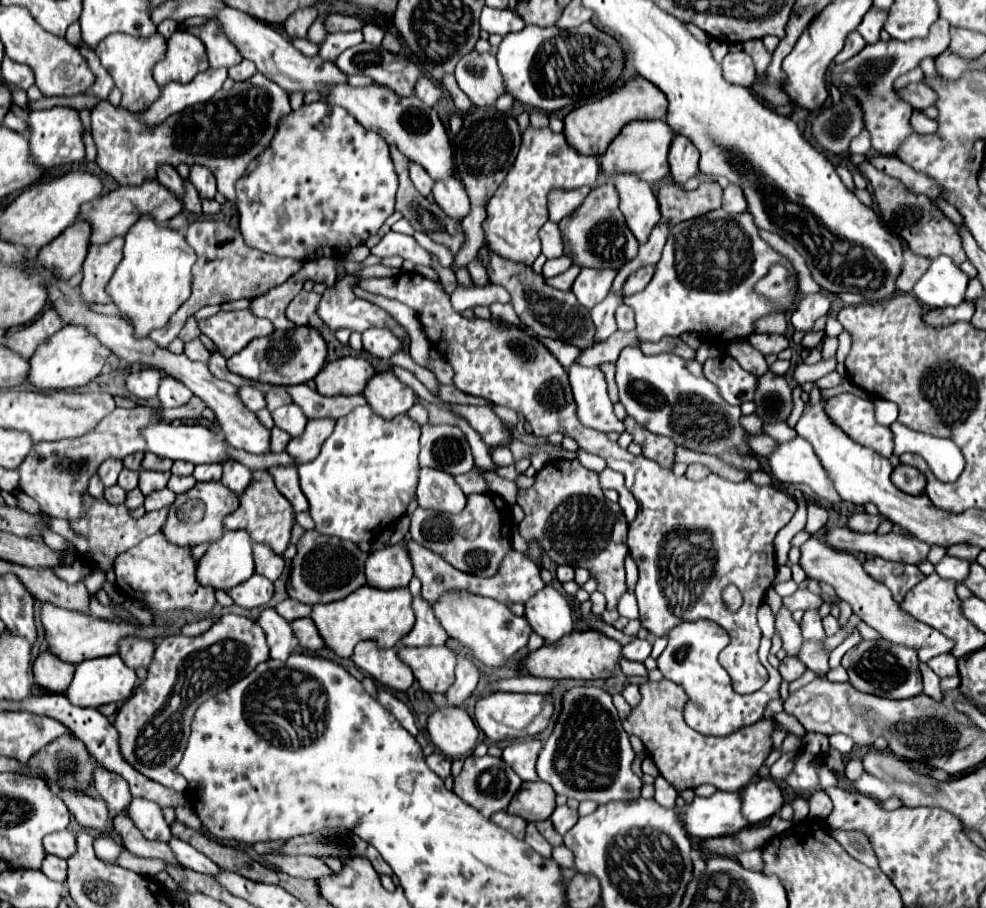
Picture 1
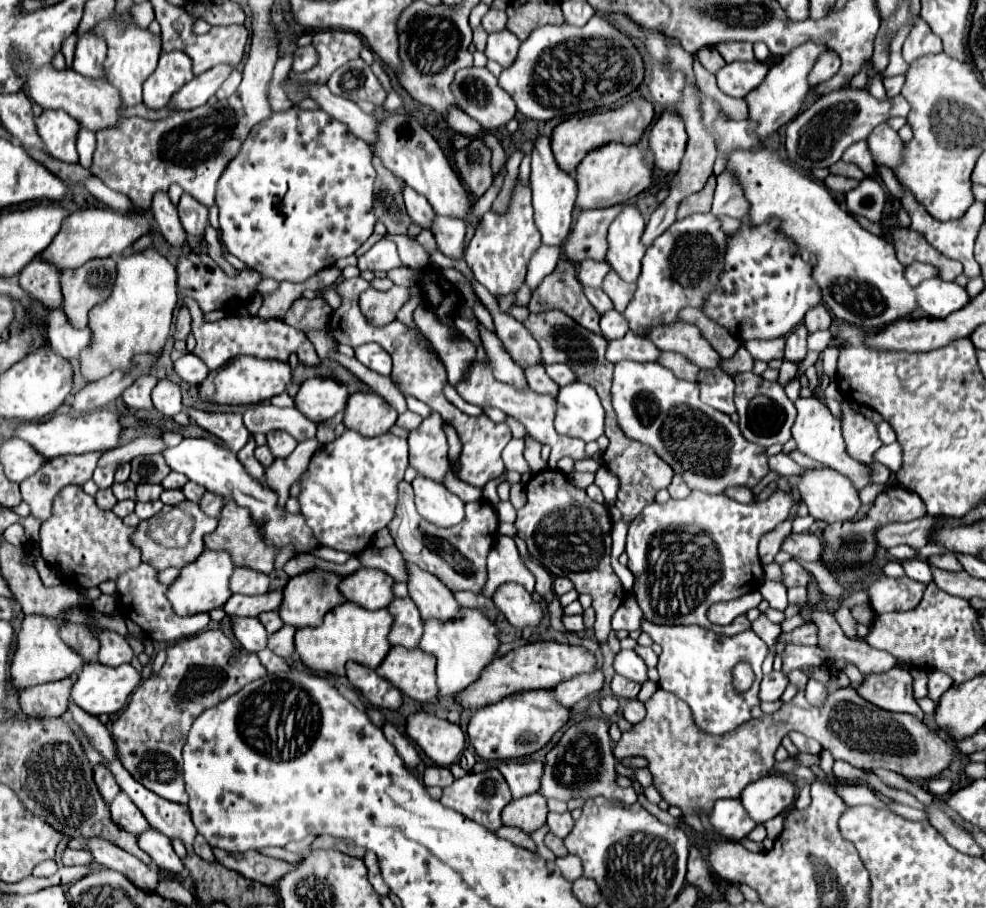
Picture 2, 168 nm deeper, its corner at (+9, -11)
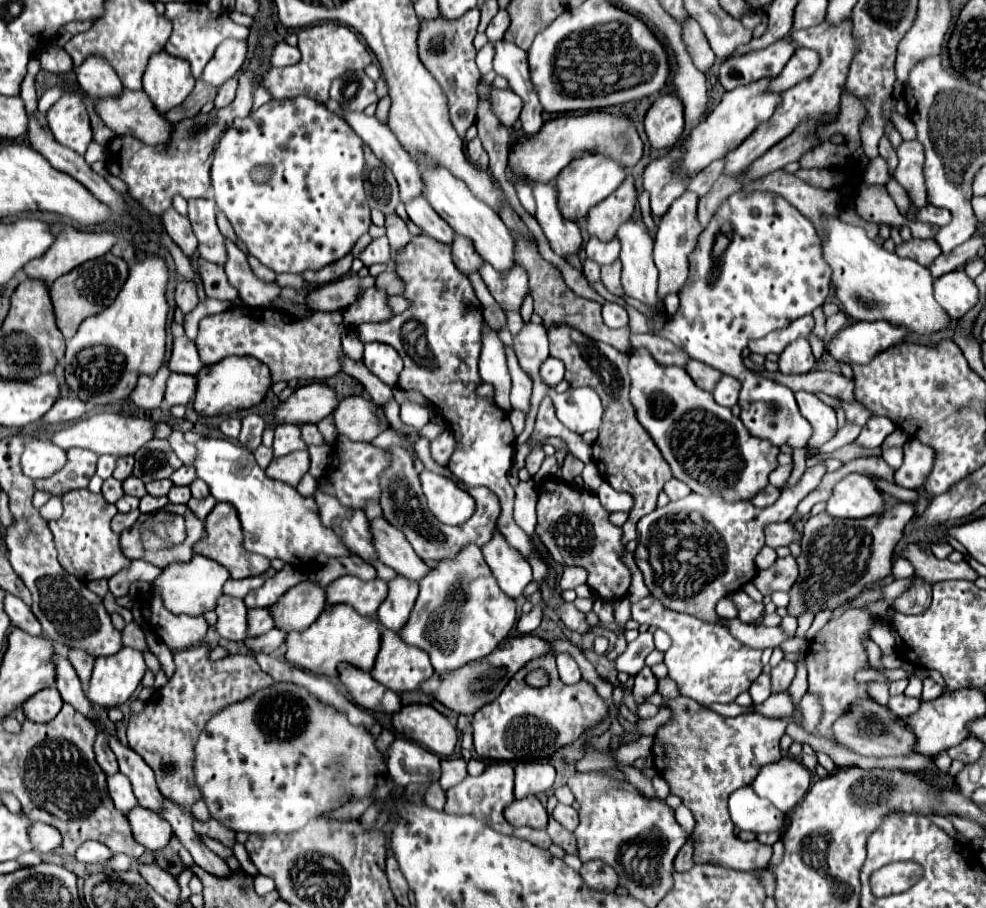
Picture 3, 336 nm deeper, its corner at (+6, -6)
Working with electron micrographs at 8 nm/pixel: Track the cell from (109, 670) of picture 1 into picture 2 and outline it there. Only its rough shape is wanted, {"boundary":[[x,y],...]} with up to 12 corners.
{"boundary":[[87,663],[71,699],[91,715],[117,713],[139,685],[131,663]]}

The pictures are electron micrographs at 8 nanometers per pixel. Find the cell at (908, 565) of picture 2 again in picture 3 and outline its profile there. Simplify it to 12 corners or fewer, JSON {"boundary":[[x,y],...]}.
{"boundary":[[906,558],[894,562],[896,578],[912,578],[914,568]]}

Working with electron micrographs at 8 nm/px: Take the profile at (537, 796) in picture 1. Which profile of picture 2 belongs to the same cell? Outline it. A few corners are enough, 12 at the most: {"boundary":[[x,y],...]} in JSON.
{"boundary":[[525,795],[503,809],[503,825],[533,833],[545,825],[547,799]]}

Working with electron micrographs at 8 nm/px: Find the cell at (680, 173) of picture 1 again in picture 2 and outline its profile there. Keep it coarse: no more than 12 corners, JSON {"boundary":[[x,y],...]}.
{"boundary":[[663,111],[649,135],[655,165],[675,173],[687,133]]}

